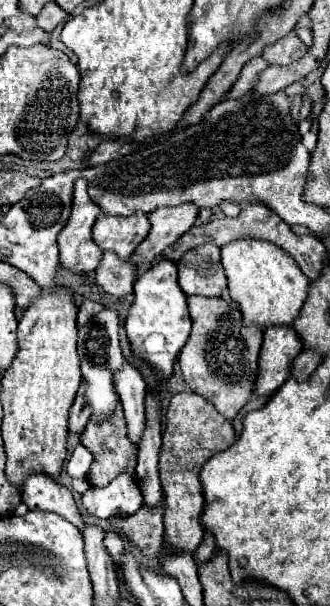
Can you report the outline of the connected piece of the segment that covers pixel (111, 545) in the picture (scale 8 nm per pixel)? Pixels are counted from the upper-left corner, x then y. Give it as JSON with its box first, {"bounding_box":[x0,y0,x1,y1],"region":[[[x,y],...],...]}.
{"bounding_box":[104,531,124,569],"region":[[[108,531],[106,537],[104,537],[104,547],[108,547],[108,555],[112,555],[112,561],[116,565],[116,569],[120,567],[120,555],[124,551],[124,541],[118,533],[114,531]]]}

